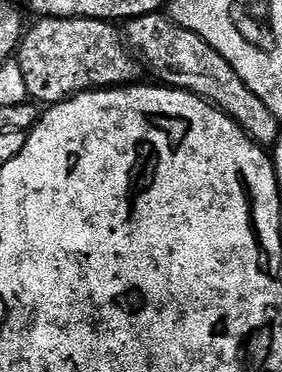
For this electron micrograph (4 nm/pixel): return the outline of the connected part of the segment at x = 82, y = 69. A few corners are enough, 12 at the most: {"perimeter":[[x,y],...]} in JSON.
{"perimeter":[[50,16],[18,62],[33,101],[137,83],[115,23]]}

